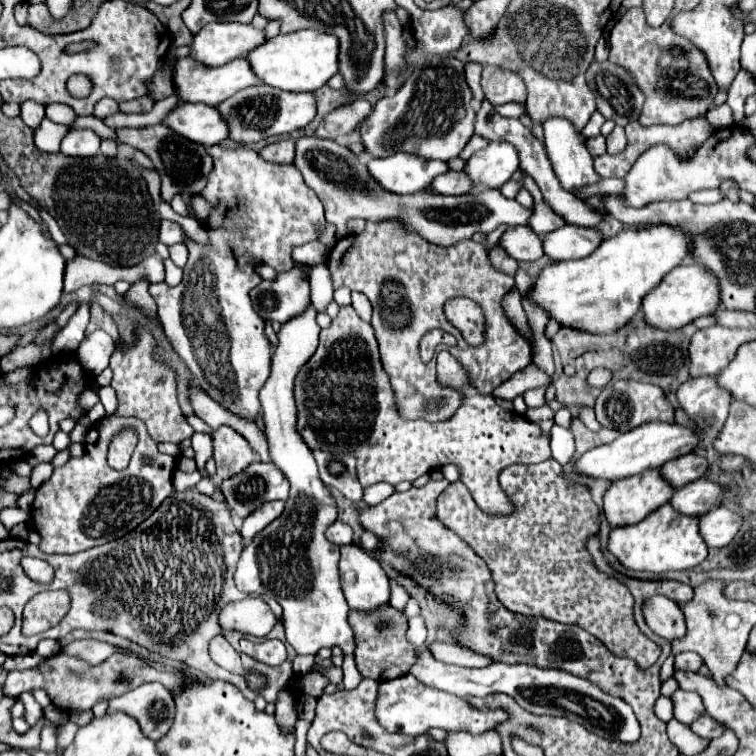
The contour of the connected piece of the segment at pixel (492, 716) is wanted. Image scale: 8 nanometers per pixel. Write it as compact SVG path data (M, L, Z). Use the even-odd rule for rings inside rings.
M405 674L405 676L395 678L395 680L385 680L379 684L375 716L377 716L377 722L385 730L403 732L409 736L425 734L429 728L443 728L447 732L465 730L469 734L481 734L485 730L497 728L499 724L503 724L509 718L509 714L503 708L479 710L479 708L471 706L465 698L459 698L459 696L447 694L447 692L439 692L435 688L421 684L411 674Z

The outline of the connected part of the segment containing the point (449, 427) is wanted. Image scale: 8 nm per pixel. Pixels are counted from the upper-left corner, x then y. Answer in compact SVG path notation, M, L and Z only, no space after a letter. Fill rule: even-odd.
M351 306L341 308L339 316L331 322L327 330L321 330L319 346L311 360L303 366L299 378L295 380L295 398L299 408L299 430L303 440L311 450L321 448L335 454L353 454L357 458L357 476L361 486L371 486L377 482L399 484L403 480L413 482L421 474L433 472L443 464L457 464L461 468L461 482L469 488L475 504L491 516L507 516L515 512L511 498L499 486L499 474L511 464L539 464L551 458L549 434L543 434L535 422L529 422L525 416L503 410L495 404L493 396L479 394L473 382L469 380L467 370L453 358L449 352L439 354L437 364L437 382L455 388L463 398L455 414L445 422L425 422L425 420L407 420L397 412L395 394L387 372L383 370L377 340L373 328L365 324Z

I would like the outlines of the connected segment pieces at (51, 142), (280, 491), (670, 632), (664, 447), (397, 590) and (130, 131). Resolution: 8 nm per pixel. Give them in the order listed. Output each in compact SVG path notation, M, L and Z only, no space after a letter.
M43 118L41 124L33 132L35 132L33 140L35 140L35 146L39 150L43 150L43 152L57 152L63 136L67 134L67 126L55 124L49 118Z
M253 462L247 470L223 480L219 484L229 510L237 518L247 518L265 500L285 500L289 496L289 482L275 464Z
M655 596L643 602L643 618L655 634L667 640L681 638L687 630L683 612L679 610L679 606L673 600L665 596Z
M645 422L643 426L621 434L611 444L597 446L597 448L585 452L575 462L575 468L581 474L589 474L589 476L595 476L595 478L607 478L607 480L617 480L617 478L627 478L627 476L633 476L633 474L641 474L645 470L655 470L655 468L663 466L665 462L669 462L673 458L679 458L683 454L693 452L693 448L697 444L699 444L699 436L689 426L681 426L677 422L673 422L673 424Z
M391 582L391 606L397 608L399 612L405 612L405 606L407 606L407 592L401 588L401 584L397 582Z
M155 124L147 128L121 128L117 130L119 142L125 142L151 158L159 176L161 176L161 196L163 200L171 202L175 194L197 194L207 184L207 174L213 170L211 156L205 152L201 144L195 144L181 134L175 134L169 126Z

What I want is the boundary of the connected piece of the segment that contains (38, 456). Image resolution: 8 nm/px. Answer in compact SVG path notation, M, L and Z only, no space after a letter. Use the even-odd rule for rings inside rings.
M35 446L25 460L27 460L31 466L37 466L37 464L41 464L41 462L51 462L51 460L55 458L55 454L57 454L57 450L55 450L53 446Z

